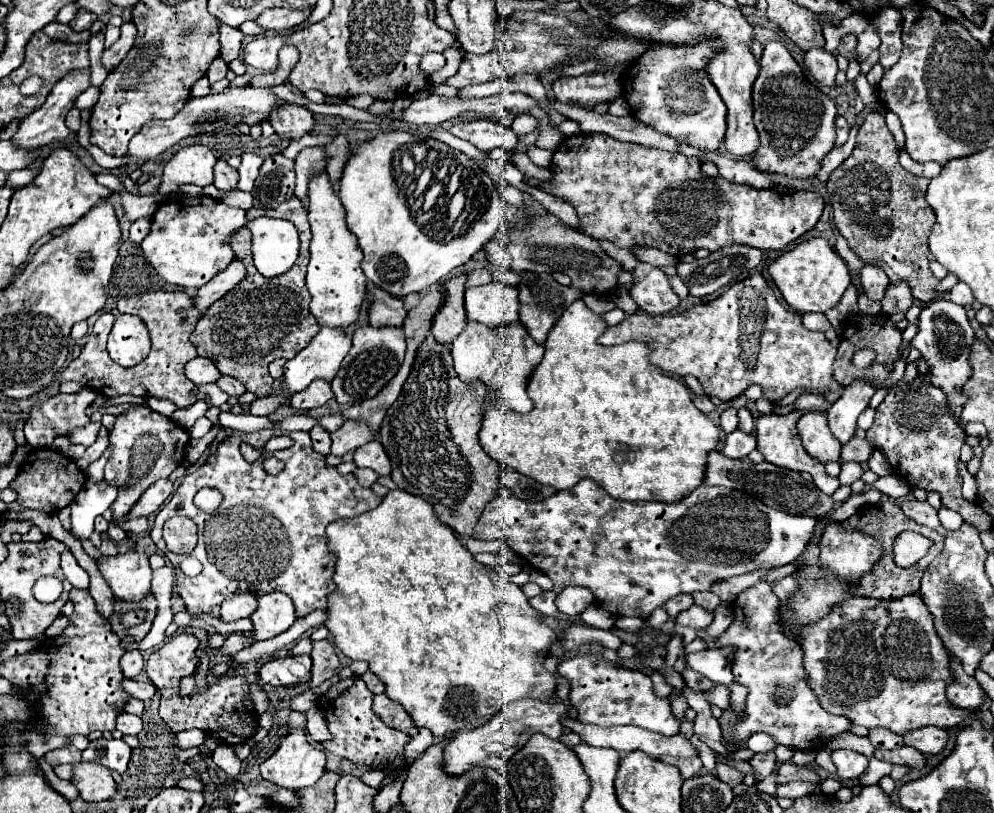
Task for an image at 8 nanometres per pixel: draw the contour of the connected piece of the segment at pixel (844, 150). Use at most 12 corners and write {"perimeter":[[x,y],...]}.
{"perimeter":[[858,126],[850,131],[844,145],[826,155],[818,179],[826,181],[842,161],[850,157]]}

